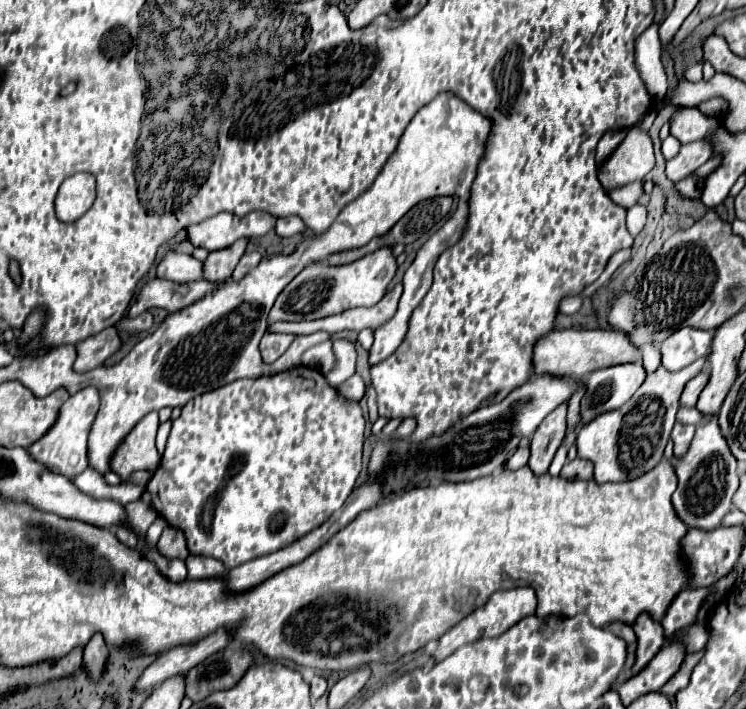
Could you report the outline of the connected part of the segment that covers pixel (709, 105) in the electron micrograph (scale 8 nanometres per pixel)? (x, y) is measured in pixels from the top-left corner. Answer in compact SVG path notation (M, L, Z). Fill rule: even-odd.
M717 97L717 99L709 99L709 101L701 103L699 109L701 109L705 115L721 117L721 115L725 115L725 111L727 111L727 101L721 99L721 97Z

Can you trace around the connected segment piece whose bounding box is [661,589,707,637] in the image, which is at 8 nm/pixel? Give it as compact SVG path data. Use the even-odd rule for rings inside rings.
M691 589L691 595L677 595L671 601L665 617L661 619L661 625L667 637L671 637L677 629L683 629L695 621L705 595L707 595L707 589Z

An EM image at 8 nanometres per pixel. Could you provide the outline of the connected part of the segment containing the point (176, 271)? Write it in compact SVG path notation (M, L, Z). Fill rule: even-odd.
M169 251L157 267L157 277L171 279L175 283L197 281L203 277L203 261L199 261L191 255L181 255L181 253Z

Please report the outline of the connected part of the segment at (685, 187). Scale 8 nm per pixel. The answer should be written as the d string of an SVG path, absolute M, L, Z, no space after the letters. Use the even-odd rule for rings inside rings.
M685 177L683 181L677 183L677 191L687 197L687 199L695 199L701 195L701 189L703 189L703 181L699 179L693 179L693 177Z

